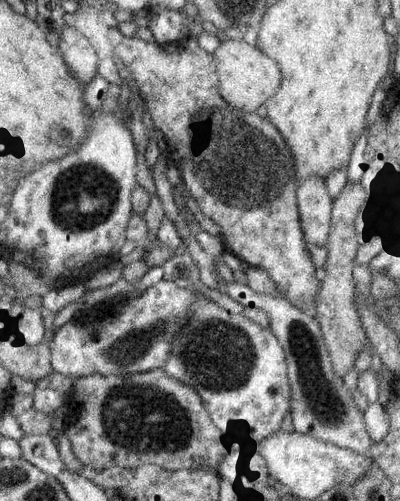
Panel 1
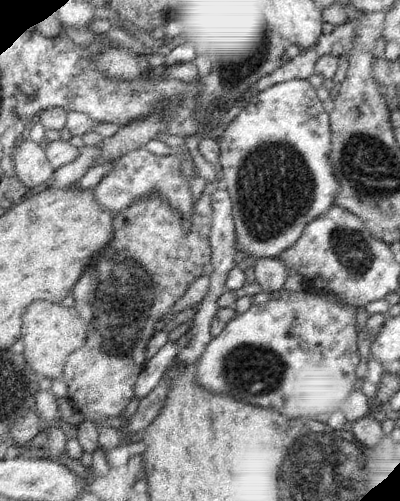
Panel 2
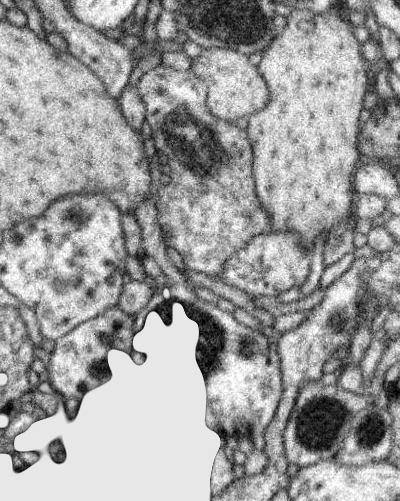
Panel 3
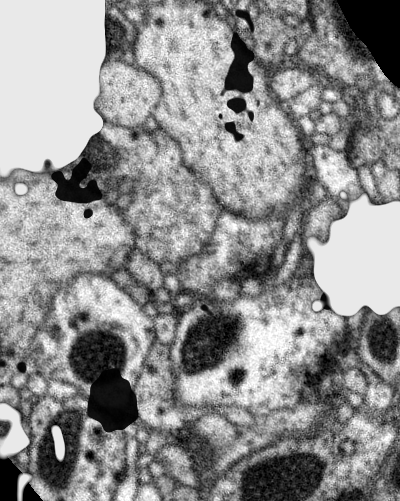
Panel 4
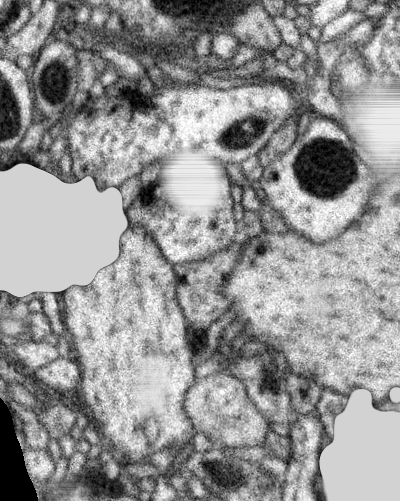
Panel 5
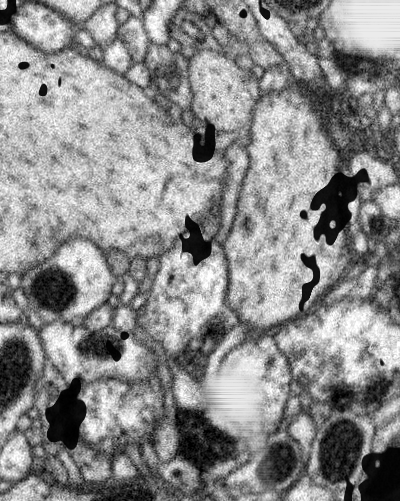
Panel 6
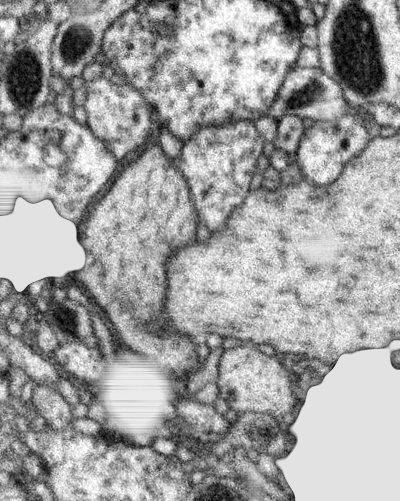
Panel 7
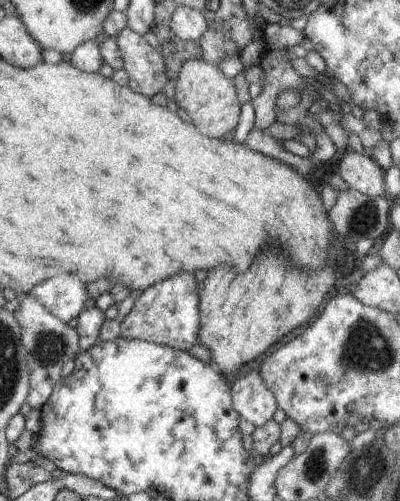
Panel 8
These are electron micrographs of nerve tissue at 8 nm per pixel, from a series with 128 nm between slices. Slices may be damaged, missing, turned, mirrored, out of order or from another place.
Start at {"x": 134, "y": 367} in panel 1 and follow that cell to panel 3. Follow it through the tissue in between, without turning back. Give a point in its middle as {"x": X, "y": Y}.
{"x": 94, "y": 360}

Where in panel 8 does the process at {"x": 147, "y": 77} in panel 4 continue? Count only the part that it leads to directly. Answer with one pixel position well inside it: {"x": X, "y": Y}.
{"x": 210, "y": 98}

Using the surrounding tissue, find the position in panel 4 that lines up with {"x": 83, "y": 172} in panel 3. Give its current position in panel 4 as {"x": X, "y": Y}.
{"x": 50, "y": 248}

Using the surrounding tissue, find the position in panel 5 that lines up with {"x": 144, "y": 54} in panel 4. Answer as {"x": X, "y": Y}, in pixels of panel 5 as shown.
{"x": 187, "y": 445}

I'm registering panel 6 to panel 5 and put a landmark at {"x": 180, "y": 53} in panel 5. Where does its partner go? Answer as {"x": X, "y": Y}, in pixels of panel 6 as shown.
{"x": 158, "y": 441}

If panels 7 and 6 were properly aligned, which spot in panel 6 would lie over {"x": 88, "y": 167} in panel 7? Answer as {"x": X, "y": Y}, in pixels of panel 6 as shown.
{"x": 298, "y": 352}

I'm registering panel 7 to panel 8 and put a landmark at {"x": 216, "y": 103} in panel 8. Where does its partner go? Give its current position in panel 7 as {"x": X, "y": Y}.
{"x": 252, "y": 375}

